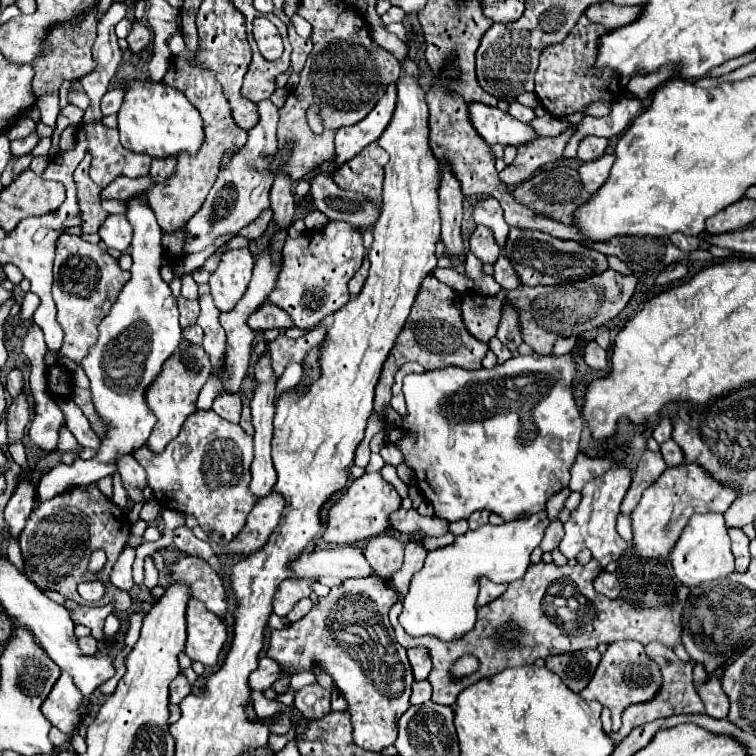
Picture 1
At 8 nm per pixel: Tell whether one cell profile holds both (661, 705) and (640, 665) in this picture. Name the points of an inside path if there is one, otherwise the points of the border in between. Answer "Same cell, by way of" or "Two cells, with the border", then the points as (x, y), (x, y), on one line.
Two cells, with the border (639, 704), (653, 700), (653, 697), (656, 697), (656, 694), (660, 691), (663, 682), (663, 676), (658, 663), (648, 656), (645, 647)

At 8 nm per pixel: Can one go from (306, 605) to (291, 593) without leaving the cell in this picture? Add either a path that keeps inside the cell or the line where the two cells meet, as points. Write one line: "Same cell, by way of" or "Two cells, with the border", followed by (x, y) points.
Two cells, with the border (287, 617), (287, 615), (292, 611), (292, 608), (294, 608), (294, 606), (296, 606), (296, 604), (300, 602), (300, 600), (310, 597)

